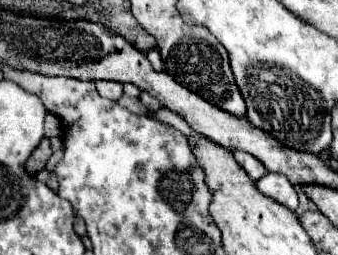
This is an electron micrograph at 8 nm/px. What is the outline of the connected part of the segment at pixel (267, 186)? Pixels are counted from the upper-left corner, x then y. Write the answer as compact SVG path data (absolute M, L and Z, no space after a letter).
M267 173L267 175L261 177L255 185L257 185L257 189L259 189L263 195L275 199L277 203L283 203L285 207L289 207L289 209L293 209L293 211L297 209L297 205L299 205L297 191L295 191L295 187L289 183L289 179L287 179L285 175Z

